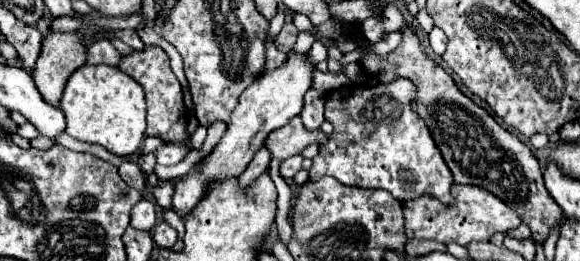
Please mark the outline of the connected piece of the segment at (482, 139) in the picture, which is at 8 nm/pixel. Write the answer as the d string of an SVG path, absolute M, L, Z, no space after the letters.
M404 28L402 44L394 52L388 56L364 54L360 64L368 74L376 76L384 84L400 76L410 78L416 84L418 94L412 108L430 128L450 172L454 174L454 182L474 184L494 192L518 212L520 220L532 230L532 240L538 244L544 244L550 232L562 224L564 212L554 204L554 200L550 200L542 180L542 168L530 148L518 136L502 128L484 108L466 98L454 84L452 76L424 54L418 36L410 28Z

